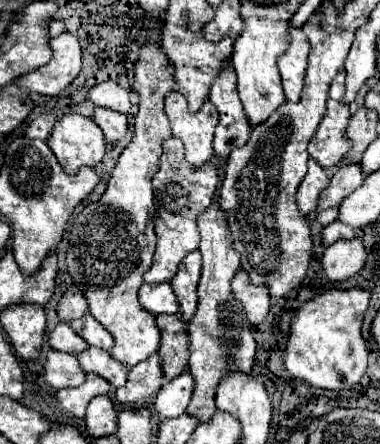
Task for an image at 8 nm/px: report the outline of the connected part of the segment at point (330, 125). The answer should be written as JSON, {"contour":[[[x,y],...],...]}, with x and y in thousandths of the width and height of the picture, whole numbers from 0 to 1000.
{"contour":[[[863,223],[863,250],[858,250],[853,268],[842,273],[832,304],[821,309],[821,318],[811,327],[816,354],[847,381],[879,376],[916,354],[916,340],[926,336],[921,313],[905,304],[905,295],[916,286],[916,268],[921,268],[916,236]]]}

